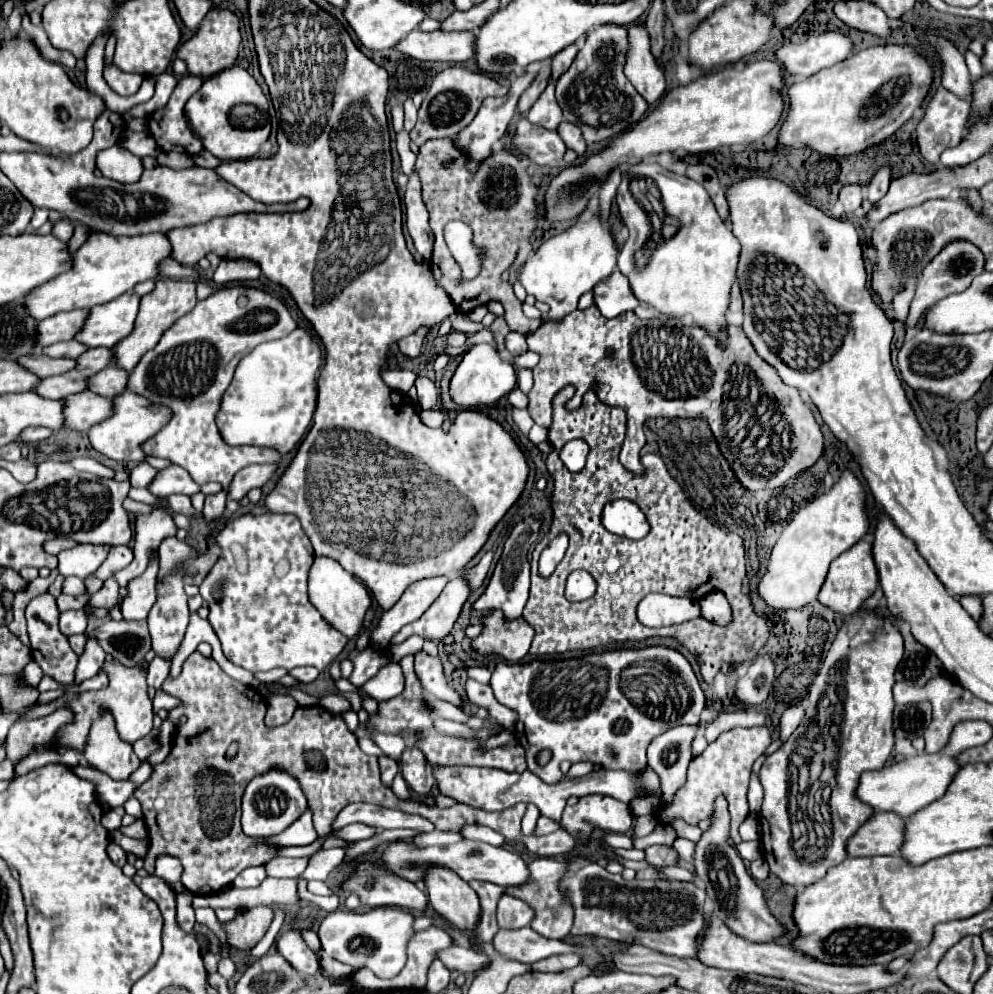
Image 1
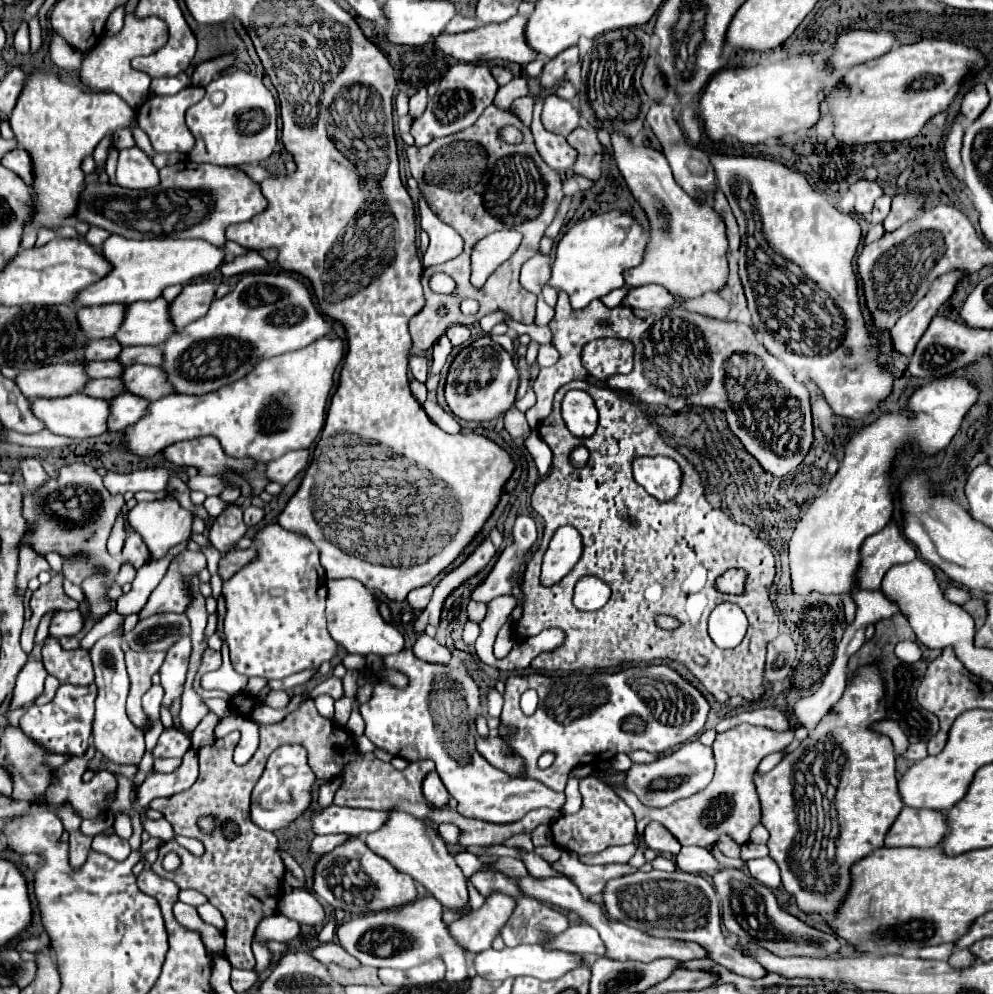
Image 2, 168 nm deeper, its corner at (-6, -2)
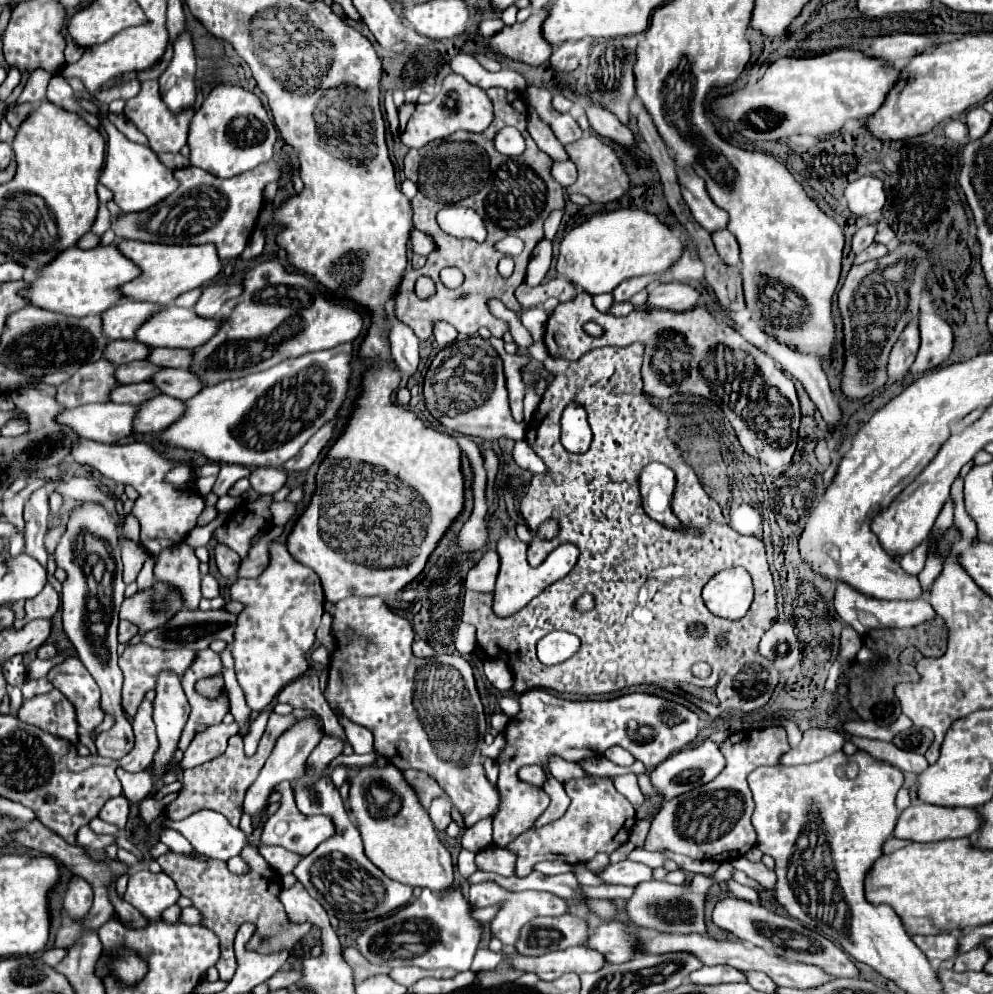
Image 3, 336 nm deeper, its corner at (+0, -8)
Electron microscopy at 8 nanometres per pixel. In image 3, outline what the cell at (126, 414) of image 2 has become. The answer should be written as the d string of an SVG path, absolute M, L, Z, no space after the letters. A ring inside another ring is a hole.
M160 395L150 399L148 403L140 405L140 411L136 415L134 431L136 433L162 433L166 427L170 427L174 421L178 421L186 411L186 401Z

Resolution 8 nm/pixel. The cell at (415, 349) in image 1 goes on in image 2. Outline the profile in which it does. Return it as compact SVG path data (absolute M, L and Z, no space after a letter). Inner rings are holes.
M490 105L480 115L480 119L466 131L436 139L436 141L428 143L426 147L410 147L408 149L408 163L410 163L412 177L418 181L420 191L426 197L430 209L438 215L438 219L442 223L452 225L464 239L464 251L458 257L454 257L442 265L424 269L426 279L422 281L422 285L424 285L424 295L426 295L426 307L410 321L410 335L412 335L414 349L426 351L454 323L472 325L480 317L484 317L496 309L506 311L514 321L532 325L534 315L536 315L536 295L526 291L518 283L518 275L520 275L520 267L524 265L524 261L528 261L530 257L534 257L538 253L538 243L544 235L544 229L554 221L556 211L564 199L564 193L562 193L560 175L554 169L550 169L538 155L530 129L524 127L514 113L504 113L500 109L496 111L496 107ZM498 125L504 125L504 127L514 125L516 129L520 129L522 143L510 145L504 139L500 139L500 135L498 135L500 131L496 131ZM500 225L520 231L522 243L520 243L518 251L506 263L502 263L492 273L492 277L488 277L486 285L482 289L476 289L468 281L472 245L474 245L474 241L486 237L488 233L500 231ZM440 271L454 277L454 281L458 283L456 295L438 295L438 293L430 291L428 277L432 273L440 273ZM464 297L476 299L480 303L480 311L474 317L462 315L458 305L460 305L460 299L464 299ZM442 303L448 307L446 315L438 313Z

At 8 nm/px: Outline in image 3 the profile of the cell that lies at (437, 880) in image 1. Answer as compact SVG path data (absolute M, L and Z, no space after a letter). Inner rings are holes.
M370 763L356 767L356 775L348 777L348 781L350 815L358 823L366 857L390 879L400 883L428 887L432 891L448 889L454 879L452 857L440 843L432 819L418 801L418 795L410 789L410 785L406 785L402 771L392 763L386 763L384 767Z

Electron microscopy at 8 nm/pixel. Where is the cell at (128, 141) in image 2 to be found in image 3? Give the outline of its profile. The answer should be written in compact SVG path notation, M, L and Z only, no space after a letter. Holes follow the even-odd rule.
M56 75L50 79L46 97L51 103L79 114L92 127L99 126L98 118L84 111L75 101L73 89L62 76Z

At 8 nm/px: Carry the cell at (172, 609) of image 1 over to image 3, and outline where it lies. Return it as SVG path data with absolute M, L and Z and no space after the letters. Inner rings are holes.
M162 673L158 677L156 699L154 699L154 723L158 731L160 747L152 761L152 775L162 779L174 765L174 751L178 749L178 741L182 729L188 721L190 705L182 691L182 685L174 673Z

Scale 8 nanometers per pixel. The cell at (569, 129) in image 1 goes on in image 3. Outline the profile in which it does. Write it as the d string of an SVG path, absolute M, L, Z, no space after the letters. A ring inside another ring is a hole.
M596 133L584 135L582 139L566 145L566 151L578 167L578 181L568 187L568 193L582 193L592 203L610 203L630 189L630 177L624 169L624 163L604 137L598 137Z

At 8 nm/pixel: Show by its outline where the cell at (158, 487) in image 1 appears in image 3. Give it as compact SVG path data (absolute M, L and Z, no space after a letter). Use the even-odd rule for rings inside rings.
M222 465L222 475L218 475L216 479L216 485L214 485L214 493L218 497L226 495L228 489L242 477L250 477L250 469L242 467L242 465Z

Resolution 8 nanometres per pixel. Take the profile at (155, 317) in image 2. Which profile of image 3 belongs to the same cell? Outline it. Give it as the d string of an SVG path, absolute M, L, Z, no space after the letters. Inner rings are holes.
M170 305L166 311L150 317L150 321L138 329L134 339L150 347L198 349L214 337L220 323L222 319L206 319L196 315L194 309Z

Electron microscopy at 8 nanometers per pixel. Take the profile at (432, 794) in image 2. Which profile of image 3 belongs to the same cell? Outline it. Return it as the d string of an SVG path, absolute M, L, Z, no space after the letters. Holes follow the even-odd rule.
M434 799L432 801L432 807L428 813L430 813L430 819L438 831L446 831L446 827L450 825L450 821L452 821L450 809L452 809L452 805L448 799Z

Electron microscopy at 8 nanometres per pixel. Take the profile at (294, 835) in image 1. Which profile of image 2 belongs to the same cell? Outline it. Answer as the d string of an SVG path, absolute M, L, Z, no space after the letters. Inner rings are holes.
M330 781L330 783L324 783L318 791L318 807L324 809L328 805L332 805L332 797L334 797L334 791L338 789L338 783Z

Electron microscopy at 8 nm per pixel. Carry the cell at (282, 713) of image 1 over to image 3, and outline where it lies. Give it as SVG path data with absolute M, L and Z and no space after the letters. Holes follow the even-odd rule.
M220 723L220 725L212 725L206 731L198 733L192 741L192 745L186 749L184 759L180 761L180 769L188 769L194 765L202 765L206 761L212 761L214 757L222 755L226 751L228 745L228 737L238 733L238 725L236 723Z

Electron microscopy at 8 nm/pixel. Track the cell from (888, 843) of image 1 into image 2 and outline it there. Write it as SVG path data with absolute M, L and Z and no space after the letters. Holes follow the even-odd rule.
M904 807L886 833L888 847L936 847L946 829L944 813L932 809Z

